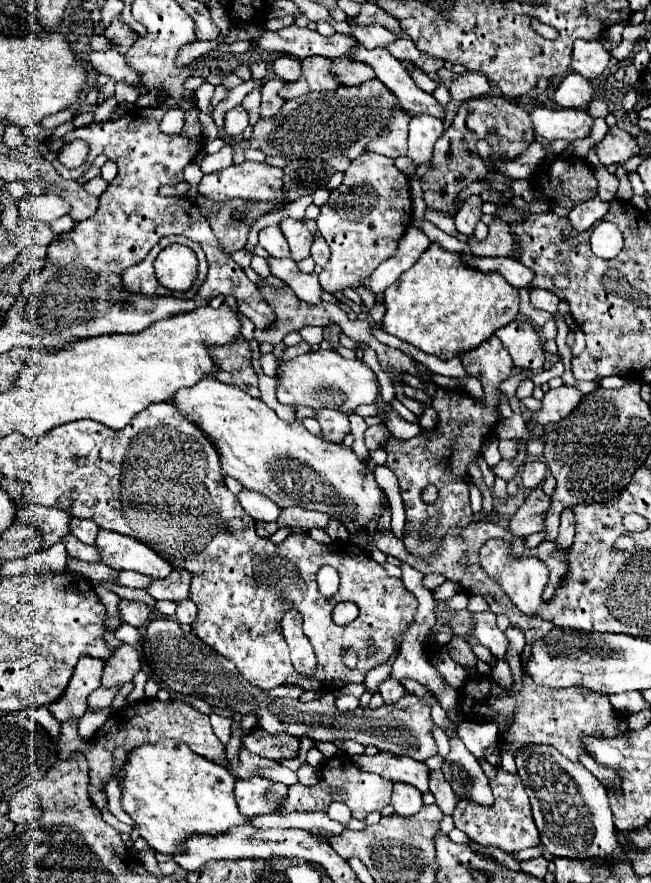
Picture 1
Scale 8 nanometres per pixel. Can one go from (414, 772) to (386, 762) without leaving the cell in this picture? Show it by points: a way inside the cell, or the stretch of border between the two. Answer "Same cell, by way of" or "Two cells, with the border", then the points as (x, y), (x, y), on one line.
Same cell, by way of (400, 766)

